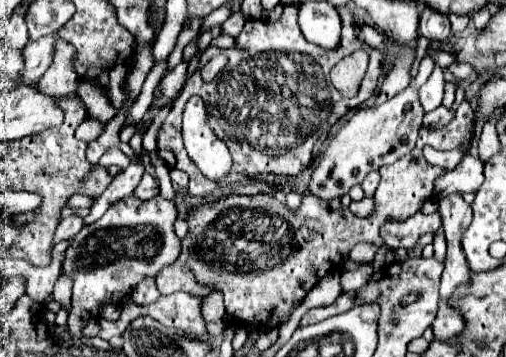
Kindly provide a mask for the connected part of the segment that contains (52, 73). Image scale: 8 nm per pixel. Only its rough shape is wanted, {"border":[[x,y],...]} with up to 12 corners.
{"border":[[55,41],[55,59],[37,83],[43,95],[75,95],[75,47]]}

